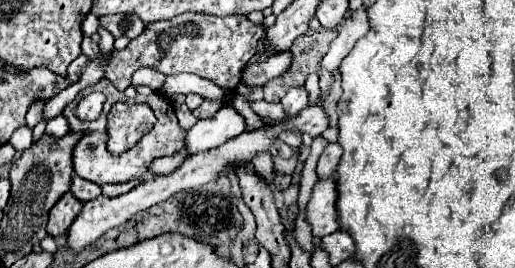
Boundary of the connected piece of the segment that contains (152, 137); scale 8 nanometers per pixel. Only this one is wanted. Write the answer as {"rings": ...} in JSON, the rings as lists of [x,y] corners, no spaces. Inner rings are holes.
{"rings":[[[102,78],[100,82],[88,86],[76,98],[64,108],[64,116],[68,118],[70,122],[70,128],[72,130],[86,130],[86,136],[76,144],[74,148],[74,172],[90,182],[96,182],[96,184],[106,184],[106,182],[130,182],[130,180],[136,180],[136,178],[144,178],[140,182],[146,182],[150,178],[150,166],[156,158],[162,158],[162,156],[172,156],[180,150],[180,134],[184,134],[184,128],[178,124],[178,118],[176,118],[176,112],[174,112],[174,106],[168,98],[164,98],[162,94],[154,92],[150,96],[137,95],[133,101],[126,101],[127,103],[140,103],[140,102],[150,102],[150,108],[154,110],[158,122],[154,124],[154,128],[130,150],[122,152],[122,154],[112,154],[108,148],[106,148],[106,142],[108,142],[108,134],[106,134],[106,123],[107,115],[110,111],[110,106],[116,102],[125,102],[126,96],[123,92],[118,92],[114,88],[114,84],[108,80],[108,78]],[[90,92],[102,92],[106,96],[106,104],[104,104],[103,111],[98,120],[80,120],[78,116],[75,115],[76,106],[86,94]]]}

